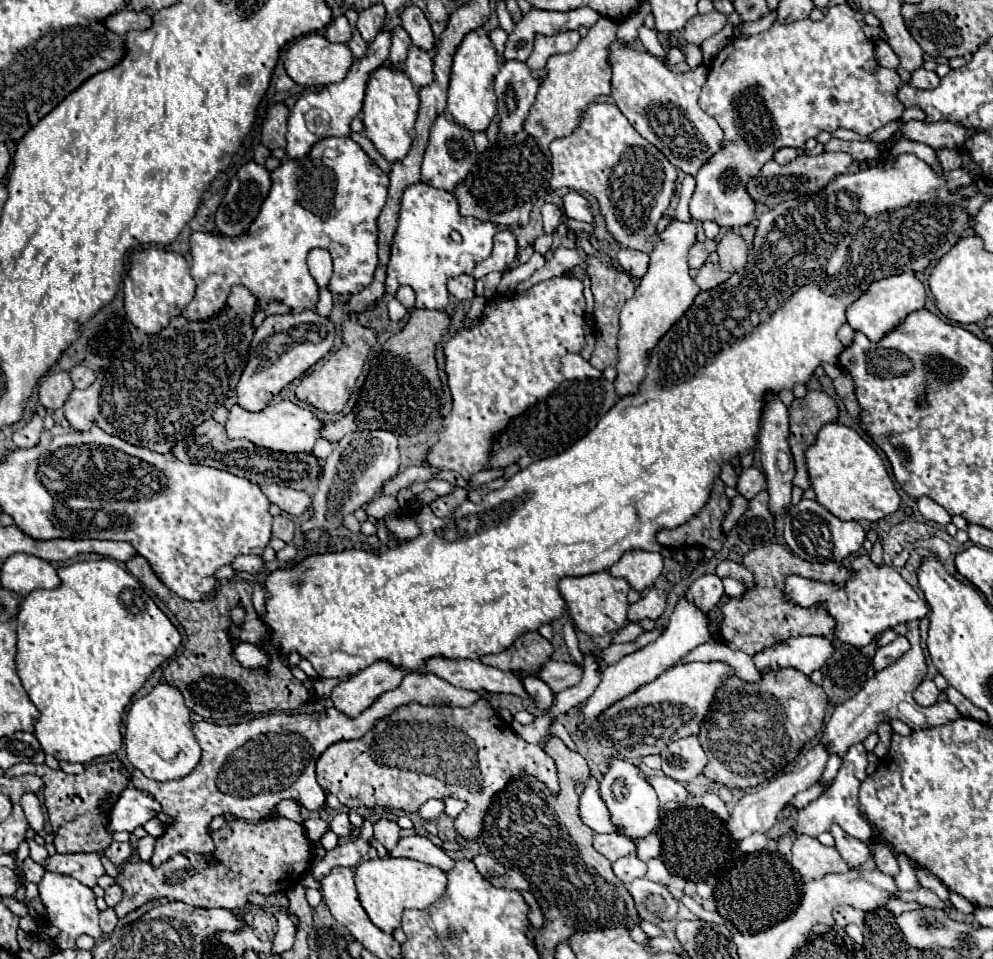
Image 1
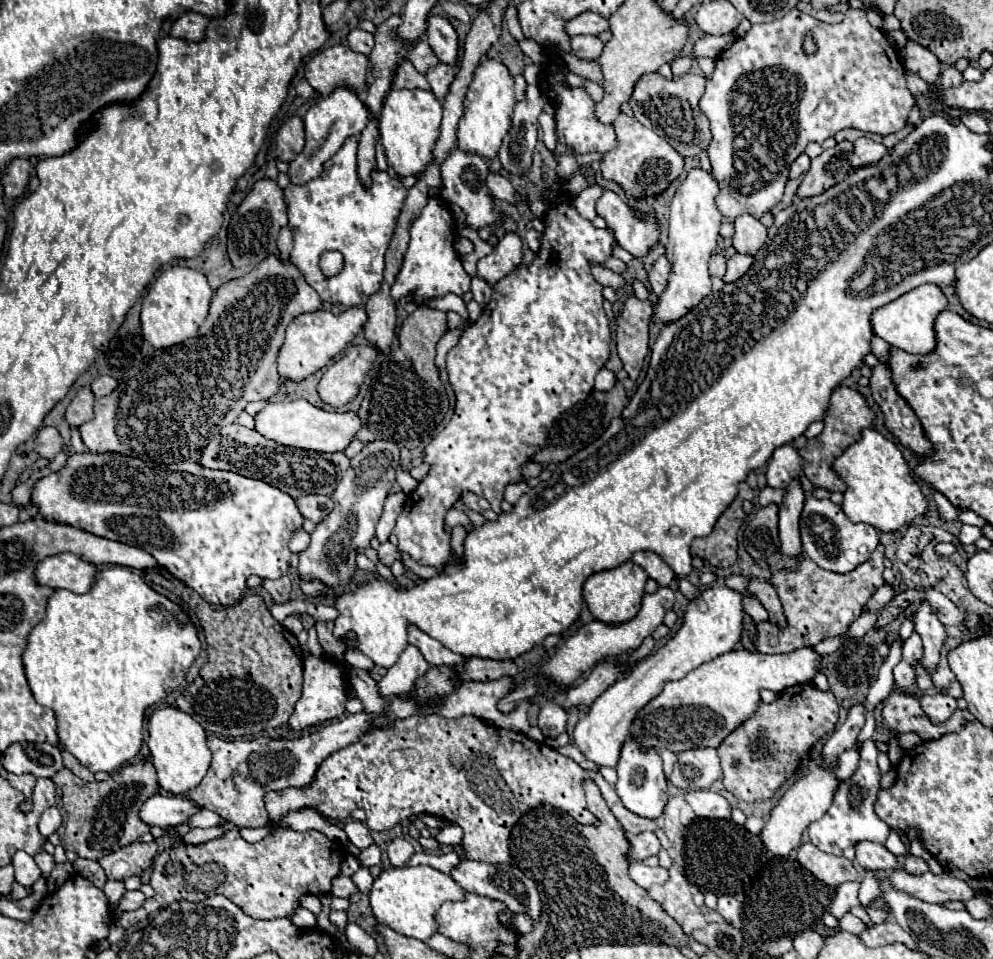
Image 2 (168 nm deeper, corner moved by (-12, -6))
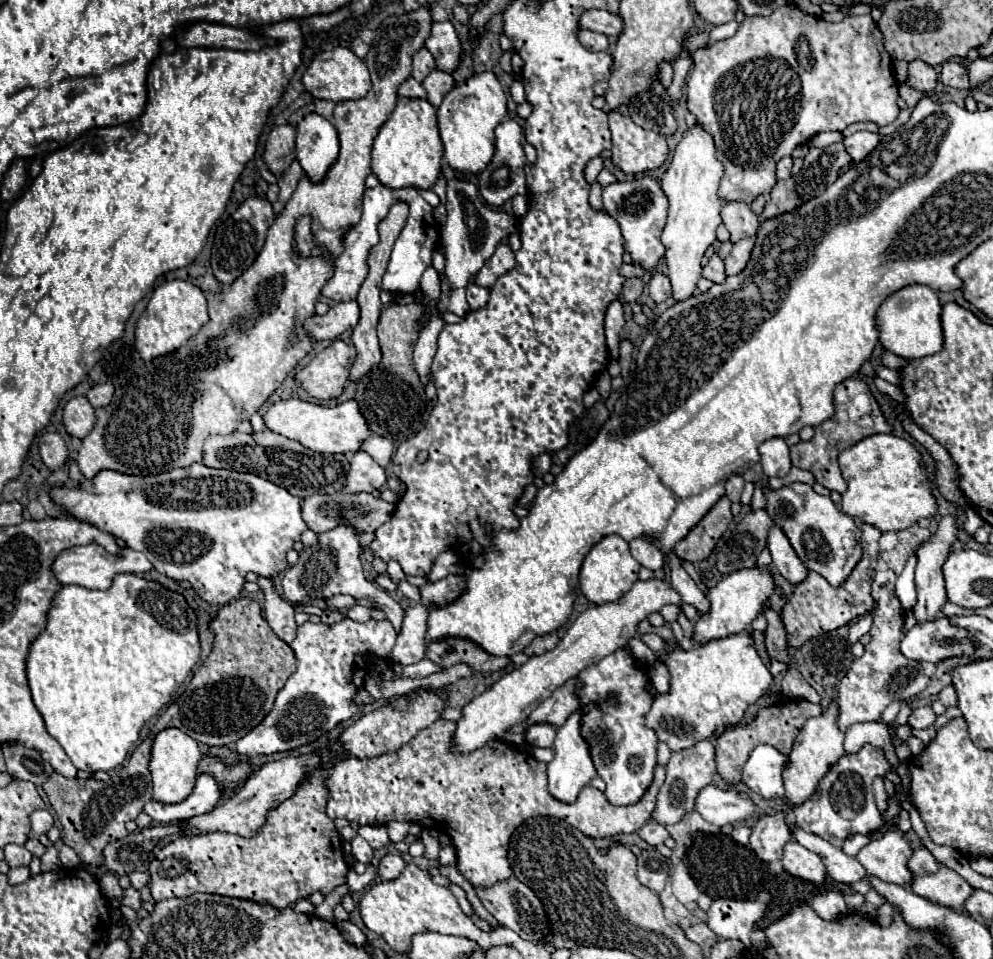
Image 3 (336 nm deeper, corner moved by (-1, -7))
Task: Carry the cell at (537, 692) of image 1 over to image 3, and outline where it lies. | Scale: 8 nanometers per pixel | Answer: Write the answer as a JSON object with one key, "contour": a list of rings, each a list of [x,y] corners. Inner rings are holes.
{"contour":[[[534,724],[526,732],[526,742],[530,746],[550,748],[554,744],[554,736],[556,736],[556,728],[554,726],[550,726],[550,724]]]}

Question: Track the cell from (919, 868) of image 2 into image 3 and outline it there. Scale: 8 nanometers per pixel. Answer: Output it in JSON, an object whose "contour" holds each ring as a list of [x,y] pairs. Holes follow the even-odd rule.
{"contour":[[[918,848],[914,850],[908,866],[914,874],[930,874],[930,872],[938,872],[940,862],[926,848]]]}

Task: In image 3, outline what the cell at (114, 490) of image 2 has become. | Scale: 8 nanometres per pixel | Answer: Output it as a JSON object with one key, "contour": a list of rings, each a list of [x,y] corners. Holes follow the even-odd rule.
{"contour":[[[202,462],[156,476],[126,476],[114,470],[102,470],[96,478],[84,480],[76,488],[54,488],[52,496],[78,520],[94,524],[96,528],[126,540],[126,546],[144,552],[160,574],[190,582],[202,600],[210,604],[228,604],[236,600],[248,572],[266,578],[276,578],[284,572],[288,568],[286,552],[300,540],[302,532],[308,530],[302,520],[302,498],[292,496],[286,488],[260,476],[208,468]]]}

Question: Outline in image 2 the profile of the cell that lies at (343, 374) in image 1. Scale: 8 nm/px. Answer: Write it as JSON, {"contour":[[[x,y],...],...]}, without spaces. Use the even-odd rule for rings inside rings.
{"contour":[[[349,347],[339,361],[325,369],[317,387],[319,397],[333,409],[347,405],[359,393],[377,355],[375,347]]]}

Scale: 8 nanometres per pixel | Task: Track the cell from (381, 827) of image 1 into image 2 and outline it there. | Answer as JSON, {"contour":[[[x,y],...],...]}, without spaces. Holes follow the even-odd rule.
{"contour":[[[397,837],[389,843],[387,855],[389,855],[393,867],[403,867],[407,863],[407,859],[413,855],[413,851],[415,851],[413,845],[405,837]]]}

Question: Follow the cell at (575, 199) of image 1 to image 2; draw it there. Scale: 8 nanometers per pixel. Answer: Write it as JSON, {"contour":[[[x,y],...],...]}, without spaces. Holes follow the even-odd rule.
{"contour":[[[605,191],[597,205],[597,215],[607,221],[607,229],[613,231],[615,241],[635,257],[647,255],[657,245],[659,231],[653,217],[637,217],[613,191]]]}

